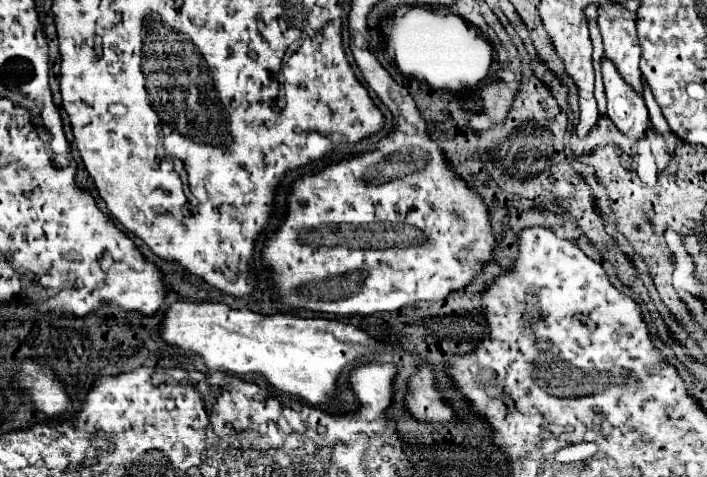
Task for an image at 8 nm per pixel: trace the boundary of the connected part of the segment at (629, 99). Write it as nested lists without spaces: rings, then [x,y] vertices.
[[[601,57],[601,75],[607,97],[607,115],[619,131],[631,139],[639,139],[649,129],[649,113],[643,97],[617,75],[617,67],[605,57]]]

